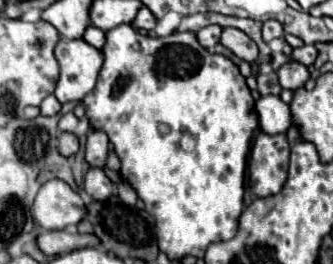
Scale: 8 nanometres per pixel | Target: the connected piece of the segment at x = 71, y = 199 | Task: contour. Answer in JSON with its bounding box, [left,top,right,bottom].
[33,180,85,230]

